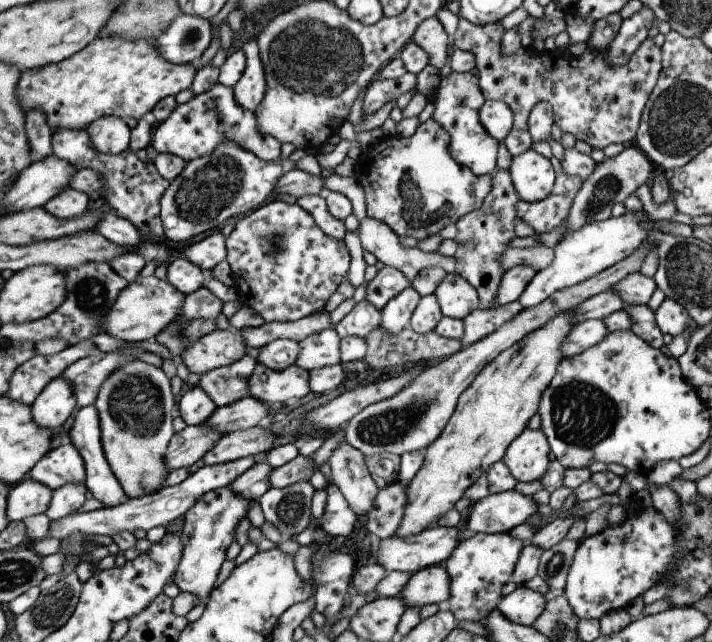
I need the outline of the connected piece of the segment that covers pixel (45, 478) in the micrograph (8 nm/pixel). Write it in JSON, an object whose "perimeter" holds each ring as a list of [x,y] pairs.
{"perimeter":[[[66,440],[44,454],[28,473],[32,481],[45,485],[52,492],[63,485],[83,483],[86,478],[81,455]]]}

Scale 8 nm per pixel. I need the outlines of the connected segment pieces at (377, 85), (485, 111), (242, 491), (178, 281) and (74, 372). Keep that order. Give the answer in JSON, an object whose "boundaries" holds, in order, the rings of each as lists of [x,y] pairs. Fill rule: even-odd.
{"boundaries":[[[[406,72],[396,79],[375,78],[364,90],[363,113],[360,120],[362,121],[369,113],[387,103],[395,104],[399,95],[411,90],[413,86],[416,86],[415,75],[410,72]]],[[[484,99],[478,110],[478,119],[485,132],[496,141],[503,141],[512,127],[511,109],[501,101]]],[[[253,463],[243,474],[237,475],[233,482],[230,482],[230,489],[248,499],[259,499],[269,488],[268,477],[272,471],[272,466],[264,463]]],[[[177,258],[168,264],[164,278],[186,296],[205,286],[207,273],[187,259]]],[[[95,348],[89,357],[76,360],[63,370],[61,376],[70,382],[77,406],[93,405],[101,383],[106,378],[131,361],[143,361],[160,368],[161,357],[150,351],[123,354],[118,351],[104,353]]]]}

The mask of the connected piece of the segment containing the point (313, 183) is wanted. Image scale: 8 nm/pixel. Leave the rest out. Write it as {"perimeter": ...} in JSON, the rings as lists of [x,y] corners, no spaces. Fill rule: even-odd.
{"perimeter":[[[293,169],[279,177],[275,186],[272,186],[272,193],[278,198],[280,194],[289,194],[297,199],[303,195],[324,194],[323,182],[317,176]]]}

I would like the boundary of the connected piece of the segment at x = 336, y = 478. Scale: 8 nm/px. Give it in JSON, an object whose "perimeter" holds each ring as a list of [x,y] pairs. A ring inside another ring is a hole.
{"perimeter":[[[342,442],[328,458],[332,483],[339,489],[349,508],[356,514],[367,514],[378,486],[373,482],[362,452]]]}

